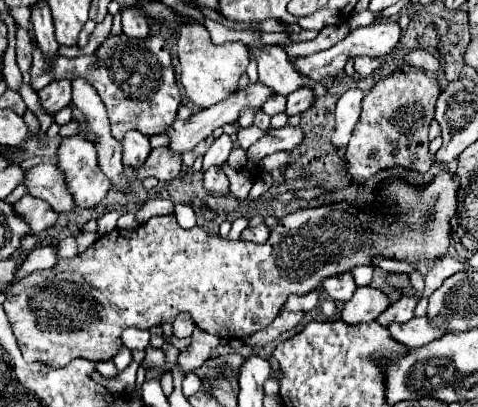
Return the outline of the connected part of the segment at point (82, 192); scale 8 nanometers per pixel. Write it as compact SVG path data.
M79 135L65 137L61 141L55 157L57 157L57 169L63 173L67 191L71 193L73 203L75 203L77 209L93 209L93 207L97 207L107 197L107 193L113 189L111 181L105 177L105 173L97 165L95 147L89 141L81 139Z

